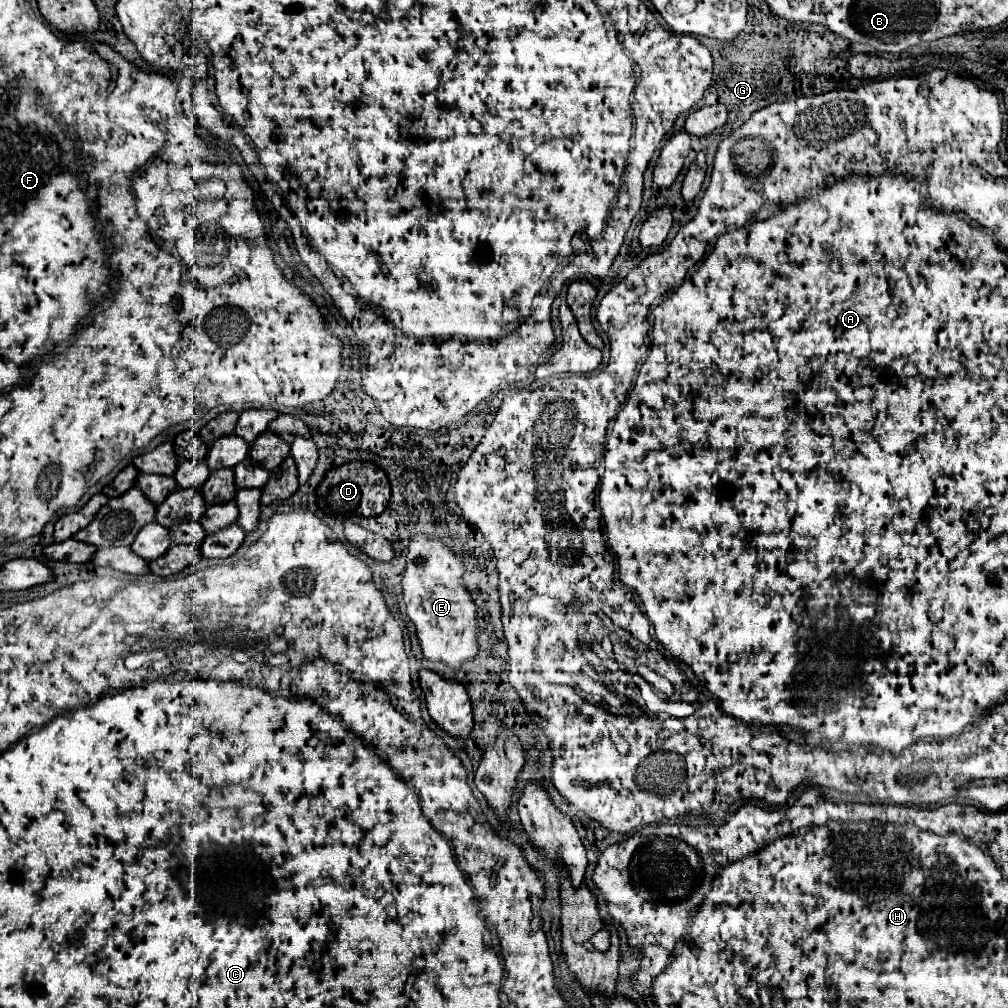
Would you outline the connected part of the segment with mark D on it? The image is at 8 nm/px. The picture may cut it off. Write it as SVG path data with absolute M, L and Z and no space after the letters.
M354 460L328 470L324 480L316 488L316 496L318 496L318 508L324 514L334 516L338 520L360 520L384 512L390 500L390 484L384 470L380 470L376 464Z

